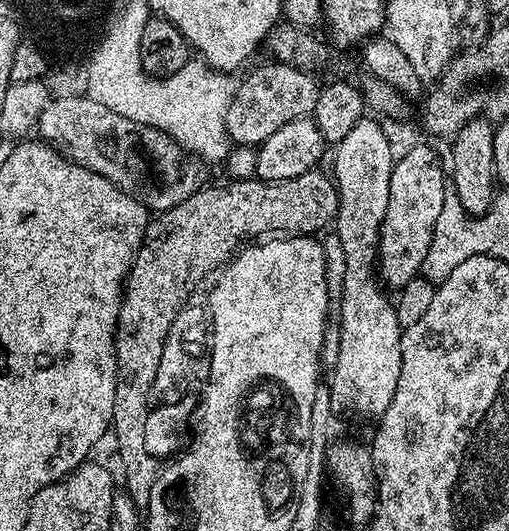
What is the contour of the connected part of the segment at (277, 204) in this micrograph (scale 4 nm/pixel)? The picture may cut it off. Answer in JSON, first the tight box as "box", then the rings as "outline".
{"box":[110,169,340,513],"outline":[[[313,169],[277,183],[253,177],[232,179],[221,187],[201,186],[199,191],[186,197],[186,201],[159,212],[144,230],[144,241],[128,268],[116,318],[116,388],[110,424],[111,434],[116,434],[120,467],[124,470],[123,490],[133,499],[140,513],[151,508],[154,492],[146,485],[146,467],[142,467],[146,457],[136,455],[136,451],[142,451],[142,443],[132,441],[140,437],[128,435],[140,435],[144,403],[150,397],[167,335],[185,306],[184,298],[215,267],[223,268],[245,241],[269,233],[312,235],[320,233],[316,231],[322,230],[327,223],[329,226],[340,208],[340,194],[336,192],[333,176],[327,170],[320,170]]]}

